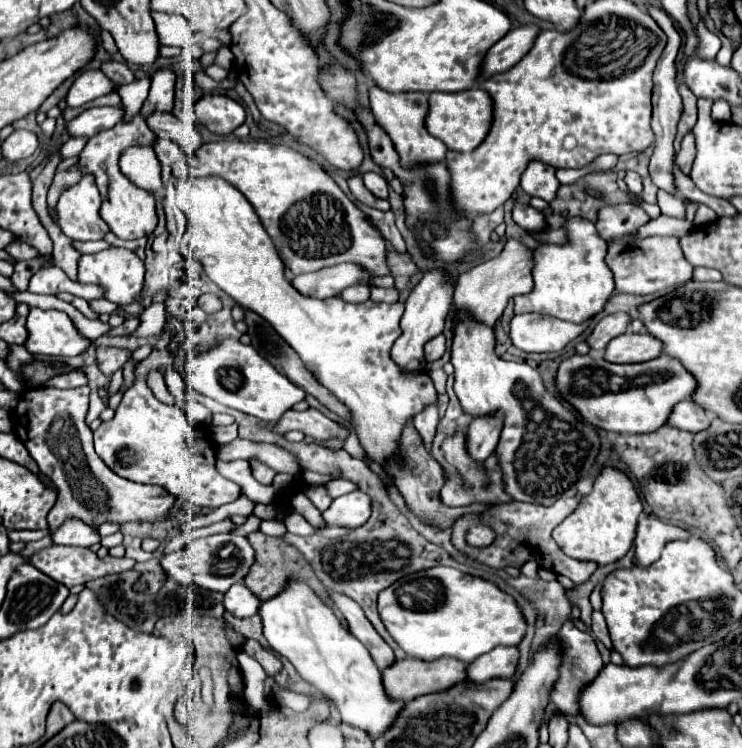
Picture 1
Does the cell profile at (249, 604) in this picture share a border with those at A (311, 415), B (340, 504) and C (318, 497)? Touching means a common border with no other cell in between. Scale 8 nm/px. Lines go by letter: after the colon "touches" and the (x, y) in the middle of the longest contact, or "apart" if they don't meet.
A: apart
B: apart
C: apart

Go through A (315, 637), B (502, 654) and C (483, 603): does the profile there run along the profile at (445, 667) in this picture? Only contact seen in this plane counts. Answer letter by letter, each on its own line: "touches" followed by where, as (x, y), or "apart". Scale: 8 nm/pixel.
A: touches (386, 693)
B: touches (465, 672)
C: touches (436, 658)

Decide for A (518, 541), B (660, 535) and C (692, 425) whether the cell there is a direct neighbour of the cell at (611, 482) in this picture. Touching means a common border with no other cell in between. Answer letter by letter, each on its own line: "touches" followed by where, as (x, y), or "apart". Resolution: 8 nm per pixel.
A: touches (562, 550)
B: touches (636, 528)
C: apart

